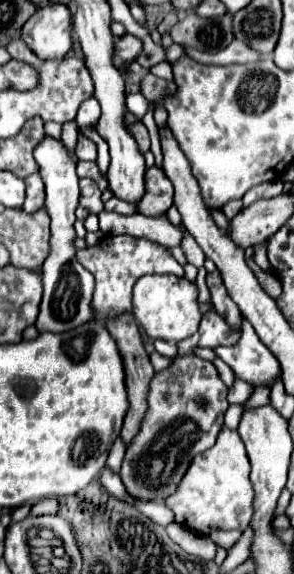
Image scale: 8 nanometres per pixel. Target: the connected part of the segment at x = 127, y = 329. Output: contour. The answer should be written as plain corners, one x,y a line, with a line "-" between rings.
123,314
121,318
115,318
113,322
105,322
105,326
109,328
109,332
117,338
117,344
119,344
119,350
121,350
121,356
123,356
123,362
125,362
125,370
127,370
127,394
129,394
129,414
125,416
125,422
123,422
123,430
121,430
121,440
125,442
125,446
131,444
131,440
137,436
137,430
141,428
141,422
147,414
147,396
149,396
149,384
155,376
155,370
149,362
149,356
143,348
143,340
141,340
141,332
139,332
139,326
135,322
133,316
127,316

